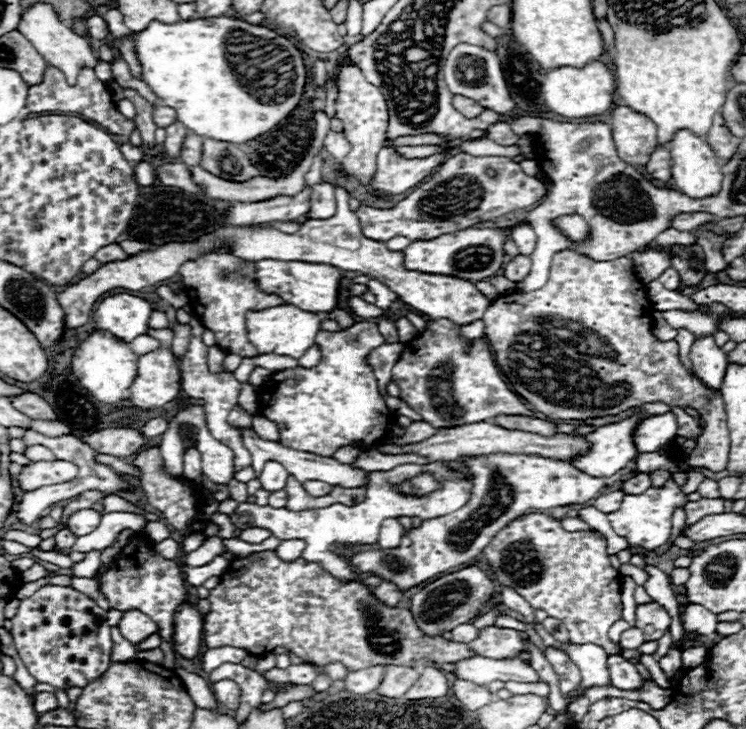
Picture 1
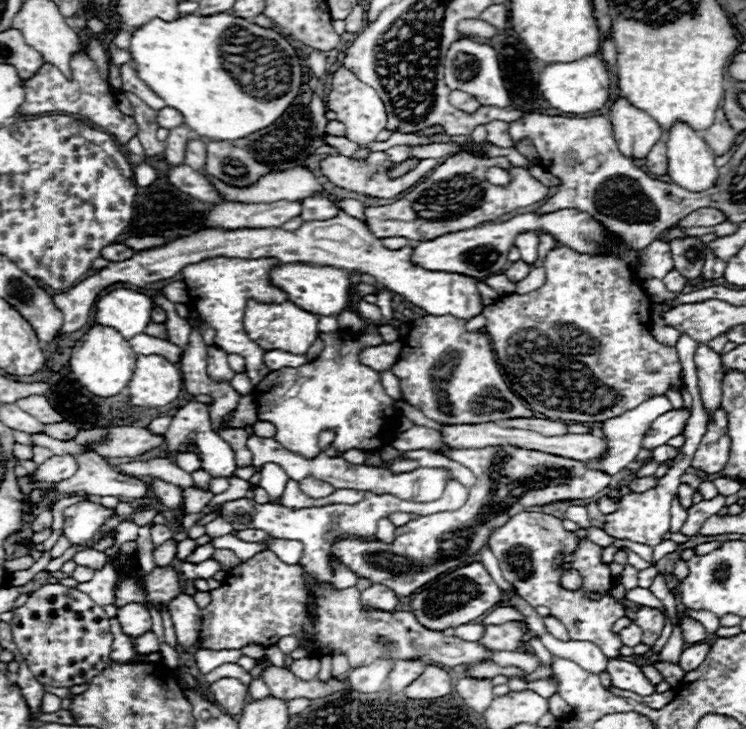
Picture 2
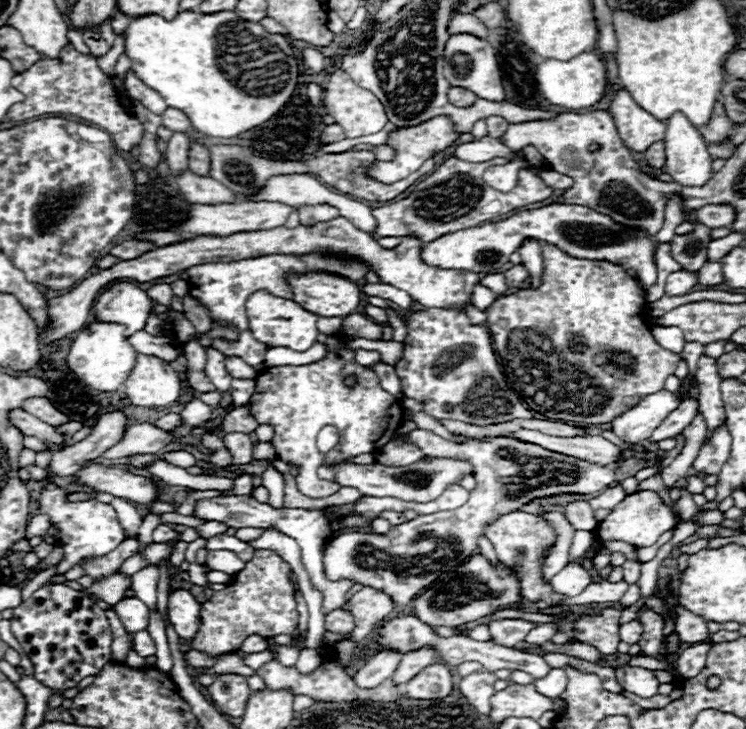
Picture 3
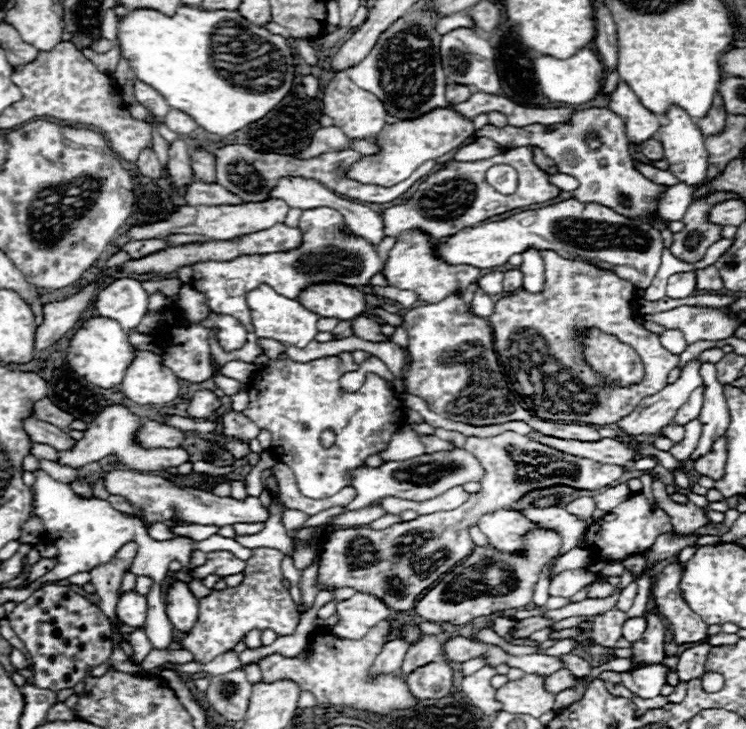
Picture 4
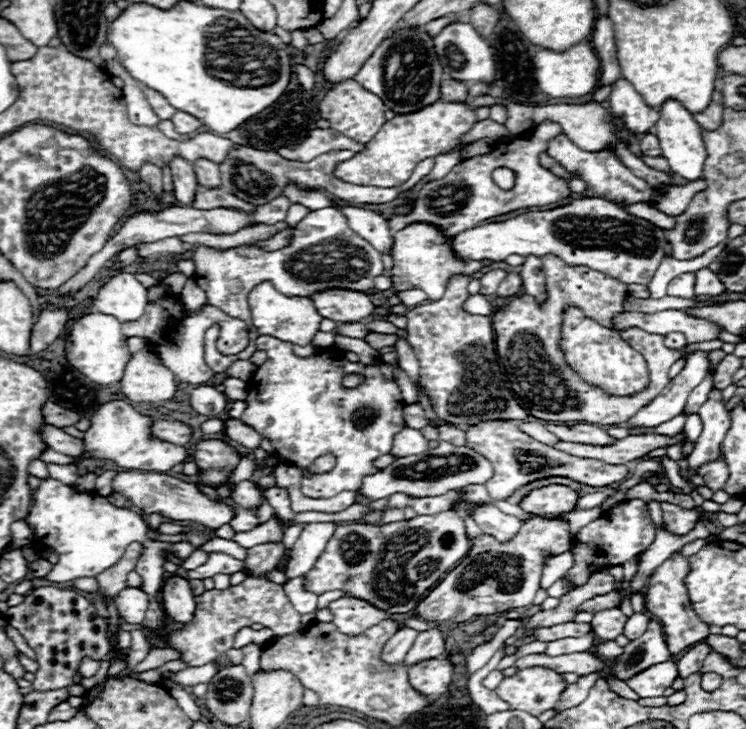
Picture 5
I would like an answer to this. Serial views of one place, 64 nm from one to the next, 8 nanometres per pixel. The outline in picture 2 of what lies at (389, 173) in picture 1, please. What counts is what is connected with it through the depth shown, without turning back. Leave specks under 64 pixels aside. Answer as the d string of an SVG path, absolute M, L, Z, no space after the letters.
M370 152L366 160L354 160L354 158L348 158L348 156L326 156L324 160L318 162L320 174L326 176L334 186L344 188L344 190L350 190L350 192L364 194L364 196L372 196L372 198L394 198L396 194L400 194L406 188L414 186L430 170L434 170L435 166L438 166L438 162L435 158L428 158L428 160L420 162L410 174L404 174L402 178L396 178L396 180L386 178L386 174L384 174L384 168L386 166L388 164L384 160L384 152Z

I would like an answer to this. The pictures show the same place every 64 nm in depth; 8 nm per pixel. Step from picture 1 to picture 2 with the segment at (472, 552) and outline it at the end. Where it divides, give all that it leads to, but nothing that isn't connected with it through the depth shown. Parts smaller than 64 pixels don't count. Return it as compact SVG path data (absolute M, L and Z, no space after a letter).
M412 426L399 433L390 442L398 450L428 450L438 452L450 460L456 460L470 468L476 476L476 484L470 488L468 502L456 512L438 512L432 516L420 516L404 526L396 528L394 542L386 544L380 540L342 538L332 546L332 556L350 568L358 578L366 578L372 584L388 586L398 598L414 594L420 586L434 580L450 568L460 568L476 554L498 524L506 518L524 512L528 506L542 506L558 500L594 498L598 492L608 488L610 476L602 470L590 470L584 462L572 458L558 458L540 450L516 448L516 446L488 446L454 450L444 444L440 434L432 428Z

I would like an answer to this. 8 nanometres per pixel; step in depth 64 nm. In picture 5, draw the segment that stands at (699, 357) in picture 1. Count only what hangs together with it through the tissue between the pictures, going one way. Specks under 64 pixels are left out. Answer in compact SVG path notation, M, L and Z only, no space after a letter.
M712 390L710 398L702 406L702 410L698 410L704 430L696 442L694 452L686 460L690 470L696 470L706 462L716 460L720 454L720 444L722 444L724 434L730 426L730 414L726 412L724 402L720 400L720 394L722 394L720 390Z

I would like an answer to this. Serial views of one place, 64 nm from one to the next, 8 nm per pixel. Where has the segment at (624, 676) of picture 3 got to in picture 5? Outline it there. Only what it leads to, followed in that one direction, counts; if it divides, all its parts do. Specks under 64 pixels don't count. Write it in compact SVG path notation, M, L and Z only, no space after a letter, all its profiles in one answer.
M668 660L658 666L650 666L650 670L644 670L642 674L636 674L634 678L630 678L628 686L640 698L656 698L662 696L662 692L670 688L676 678L678 678L678 666L676 662Z

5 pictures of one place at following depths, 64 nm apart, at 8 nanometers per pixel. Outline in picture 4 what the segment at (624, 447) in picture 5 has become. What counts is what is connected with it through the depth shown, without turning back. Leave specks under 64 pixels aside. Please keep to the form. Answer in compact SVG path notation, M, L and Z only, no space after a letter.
M530 434L530 438L540 440L542 444L562 450L564 454L572 454L578 458L588 458L594 462L602 464L618 464L624 466L628 460L636 456L636 450L630 448L628 444L622 444L612 438L604 438L602 442L574 442L574 440L558 440L552 436L542 436L542 434Z

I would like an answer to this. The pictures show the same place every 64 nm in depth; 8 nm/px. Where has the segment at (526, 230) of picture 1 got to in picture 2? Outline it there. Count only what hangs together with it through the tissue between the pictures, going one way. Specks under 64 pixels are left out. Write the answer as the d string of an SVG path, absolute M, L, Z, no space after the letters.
M520 234L518 236L516 248L520 250L522 260L530 266L534 266L538 260L538 244L540 244L540 238L536 234Z

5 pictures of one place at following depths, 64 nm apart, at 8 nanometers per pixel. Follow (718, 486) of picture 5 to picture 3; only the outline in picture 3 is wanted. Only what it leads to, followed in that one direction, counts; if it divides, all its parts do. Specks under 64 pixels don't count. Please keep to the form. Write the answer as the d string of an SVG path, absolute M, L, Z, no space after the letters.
M720 426L714 436L700 448L696 460L694 460L694 470L702 472L702 474L714 474L718 476L722 470L722 464L728 460L730 456L730 434L726 430L726 426Z

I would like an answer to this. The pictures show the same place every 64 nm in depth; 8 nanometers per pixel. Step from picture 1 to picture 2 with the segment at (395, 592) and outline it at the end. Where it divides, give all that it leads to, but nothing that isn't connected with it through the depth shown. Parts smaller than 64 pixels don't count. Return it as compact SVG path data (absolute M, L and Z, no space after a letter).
M370 586L360 592L360 600L364 608L374 610L394 610L398 604L398 598L392 590L386 590L386 586Z

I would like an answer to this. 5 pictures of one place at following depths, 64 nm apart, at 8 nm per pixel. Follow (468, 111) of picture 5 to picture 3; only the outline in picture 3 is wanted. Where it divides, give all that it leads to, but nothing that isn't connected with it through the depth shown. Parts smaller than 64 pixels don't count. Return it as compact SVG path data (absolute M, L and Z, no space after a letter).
M434 116L418 126L402 126L402 128L394 128L386 140L386 144L390 148L394 148L394 158L388 162L376 160L366 174L382 184L394 184L406 176L410 176L414 170L418 170L428 158L438 156L440 152L444 152L446 148L450 148L454 144L454 140L460 138L460 134L454 130L454 122L448 116Z

